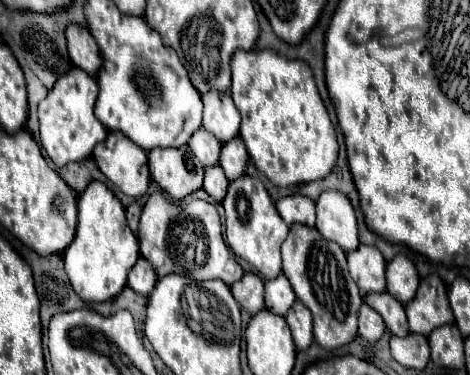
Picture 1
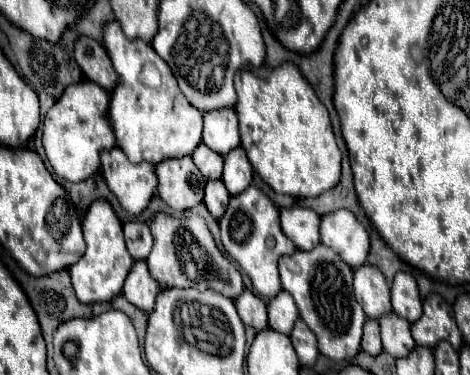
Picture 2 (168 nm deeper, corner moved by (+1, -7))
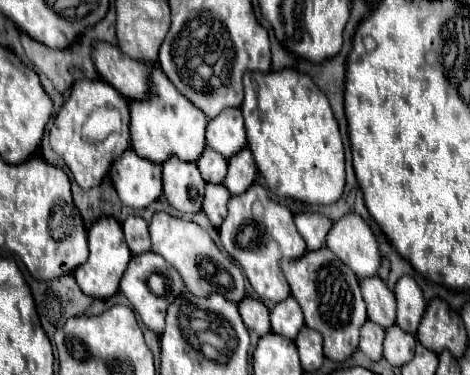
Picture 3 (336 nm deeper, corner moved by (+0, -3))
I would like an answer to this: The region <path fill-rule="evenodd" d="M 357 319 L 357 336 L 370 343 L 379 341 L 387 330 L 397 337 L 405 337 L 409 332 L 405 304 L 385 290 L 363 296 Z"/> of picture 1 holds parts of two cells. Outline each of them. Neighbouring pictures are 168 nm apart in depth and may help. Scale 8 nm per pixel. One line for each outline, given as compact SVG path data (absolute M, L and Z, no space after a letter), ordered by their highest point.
M385 290L381 293L369 293L363 296L363 302L374 309L384 320L386 330L391 335L405 337L409 332L405 304L394 300Z
M364 302L358 310L357 319L357 336L363 337L365 341L370 343L379 341L387 331L379 313Z

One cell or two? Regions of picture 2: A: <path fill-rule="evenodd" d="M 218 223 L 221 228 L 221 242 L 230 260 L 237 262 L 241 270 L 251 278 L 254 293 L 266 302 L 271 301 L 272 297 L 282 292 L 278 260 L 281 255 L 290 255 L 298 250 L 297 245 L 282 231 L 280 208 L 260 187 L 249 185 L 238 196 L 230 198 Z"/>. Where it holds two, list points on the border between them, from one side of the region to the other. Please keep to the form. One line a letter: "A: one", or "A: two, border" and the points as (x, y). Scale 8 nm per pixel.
A: one

